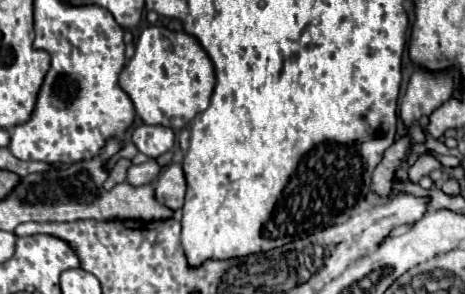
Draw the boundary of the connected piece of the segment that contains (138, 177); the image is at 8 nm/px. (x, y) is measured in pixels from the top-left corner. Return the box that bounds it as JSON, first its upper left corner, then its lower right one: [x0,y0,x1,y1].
[126,159,160,187]

